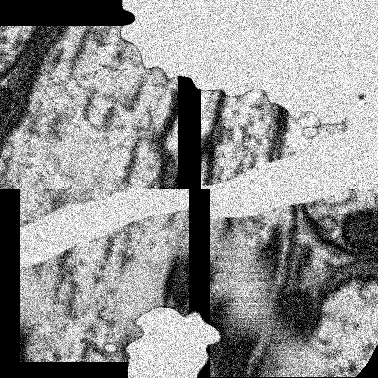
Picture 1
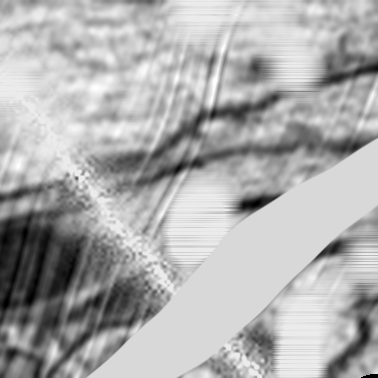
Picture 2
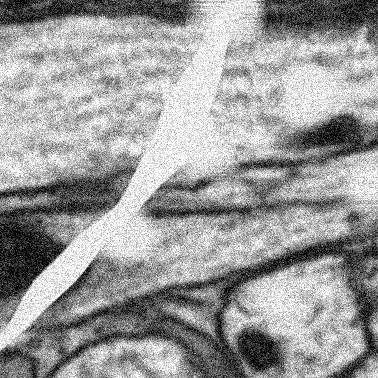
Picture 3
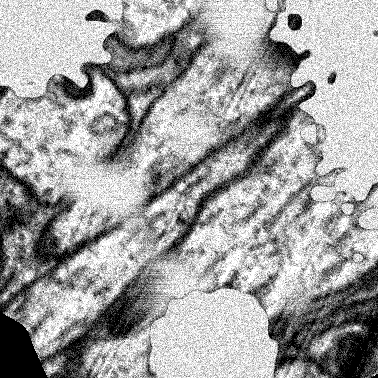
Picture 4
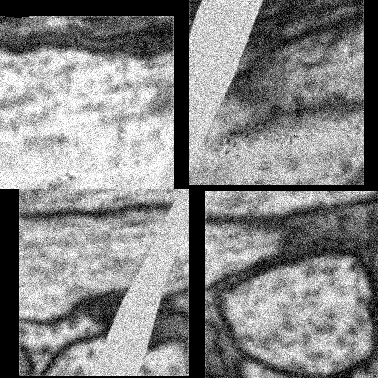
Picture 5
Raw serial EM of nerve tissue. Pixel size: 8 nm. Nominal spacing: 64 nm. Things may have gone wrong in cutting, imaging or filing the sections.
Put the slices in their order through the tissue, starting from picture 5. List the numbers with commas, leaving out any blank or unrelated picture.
5, 4, 3, 2, 1

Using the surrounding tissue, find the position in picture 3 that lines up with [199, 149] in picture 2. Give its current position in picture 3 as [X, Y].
[246, 194]

